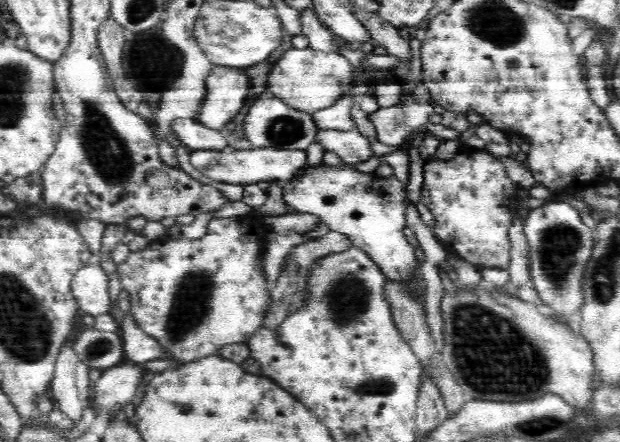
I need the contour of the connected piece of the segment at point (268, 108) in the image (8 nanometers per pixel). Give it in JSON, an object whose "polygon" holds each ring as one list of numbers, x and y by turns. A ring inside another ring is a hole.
{"polygon":[[269,94,260,95,247,108,243,133,253,147,275,147,276,149,308,149,320,130,314,115,286,104,284,100]]}

